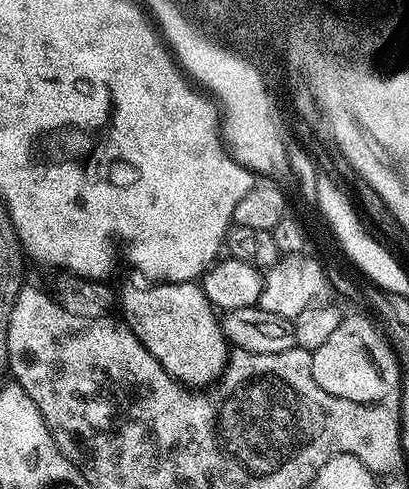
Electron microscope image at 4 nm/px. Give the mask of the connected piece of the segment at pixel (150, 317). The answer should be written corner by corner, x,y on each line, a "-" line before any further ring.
161,282
144,284
128,290
119,299
118,306
124,315
123,321
132,329
134,336
148,349
150,356
166,368
170,377
189,388
208,388
219,379
228,365
230,343
224,337
224,329
220,327
220,318
212,302
204,295
203,285
190,282

